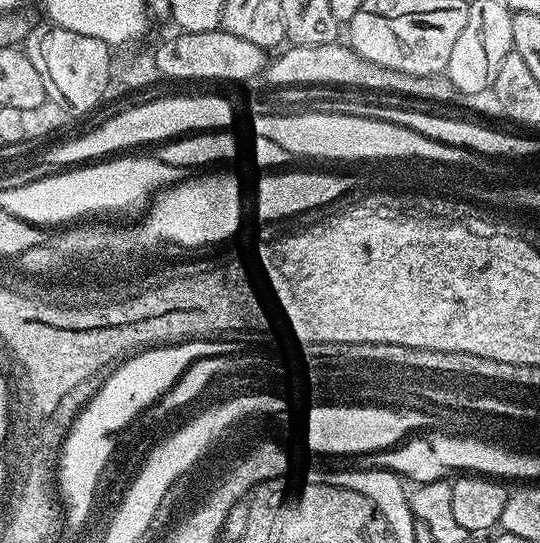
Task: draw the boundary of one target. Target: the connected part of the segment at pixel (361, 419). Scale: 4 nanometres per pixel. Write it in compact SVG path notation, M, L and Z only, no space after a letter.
M397 406L377 407L365 412L338 412L338 408L313 411L303 439L311 451L330 452L333 456L349 456L352 452L379 452L382 448L391 448L402 443L410 434L420 433L424 429L421 427L428 422L428 414L407 411L411 410L402 410Z

